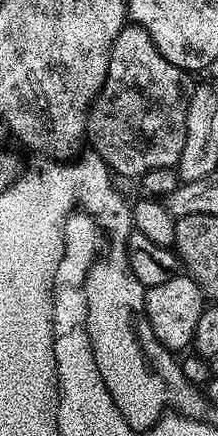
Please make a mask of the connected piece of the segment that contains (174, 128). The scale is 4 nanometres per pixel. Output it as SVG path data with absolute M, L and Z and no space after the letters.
M127 26L119 34L105 87L91 109L87 125L91 140L93 136L92 151L118 177L140 178L151 170L177 165L187 134L189 96L185 80L186 73L159 54L155 42L151 42L142 28Z

